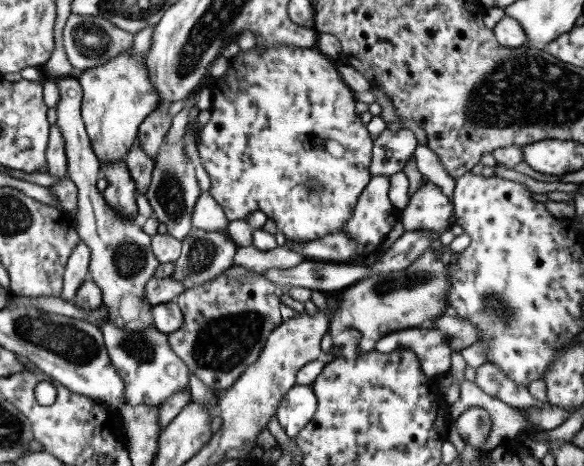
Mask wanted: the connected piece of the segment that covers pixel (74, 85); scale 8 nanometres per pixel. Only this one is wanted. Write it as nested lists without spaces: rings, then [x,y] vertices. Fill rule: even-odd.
[[[61,76],[61,78],[51,79],[59,90],[60,100],[55,109],[55,125],[59,127],[59,133],[65,139],[65,158],[67,178],[77,187],[76,208],[75,208],[75,233],[78,240],[83,242],[89,248],[89,266],[88,277],[101,289],[101,303],[107,309],[107,320],[119,327],[125,327],[129,331],[137,332],[145,327],[153,327],[152,317],[148,316],[151,312],[151,306],[145,300],[145,282],[151,278],[151,274],[155,273],[159,261],[155,259],[150,247],[150,237],[141,231],[141,227],[137,226],[131,217],[123,217],[119,211],[109,207],[101,195],[101,191],[95,188],[95,181],[100,176],[100,166],[91,149],[89,138],[82,118],[80,117],[80,101],[82,100],[82,91],[79,87],[77,78]]]

